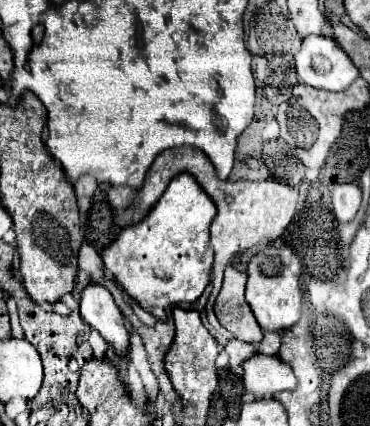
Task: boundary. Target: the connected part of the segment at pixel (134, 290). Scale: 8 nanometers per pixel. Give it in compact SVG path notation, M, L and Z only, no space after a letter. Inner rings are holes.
M178 174L176 178L172 178L166 192L154 204L150 214L140 224L122 230L122 234L108 248L104 248L104 252L100 254L104 266L114 276L116 284L120 284L132 300L136 300L156 320L166 320L168 304L196 302L210 282L210 270L214 260L214 252L210 246L210 224L214 216L216 206L212 198L202 190L202 186L190 174Z

